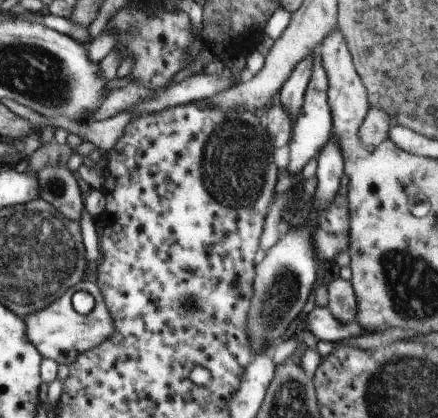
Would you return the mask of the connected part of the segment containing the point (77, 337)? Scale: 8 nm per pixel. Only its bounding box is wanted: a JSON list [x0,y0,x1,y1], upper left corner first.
[22,281,114,365]

